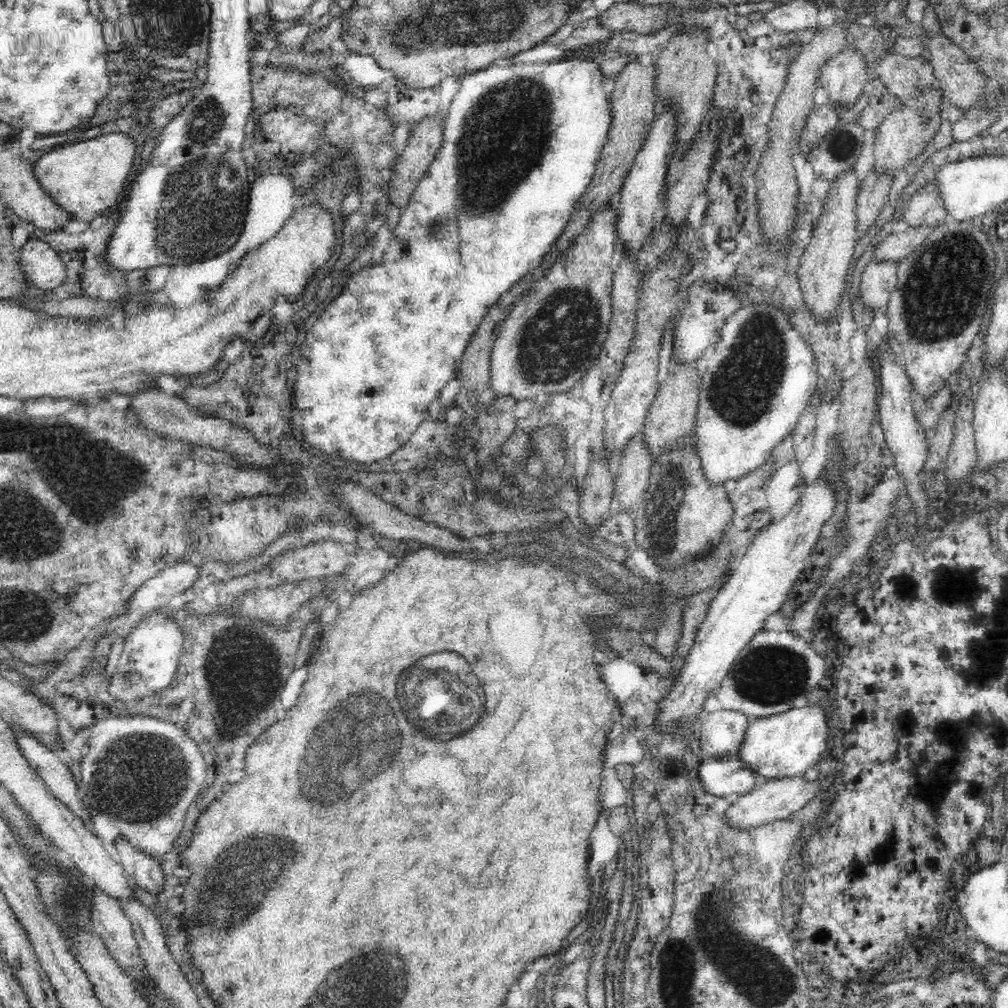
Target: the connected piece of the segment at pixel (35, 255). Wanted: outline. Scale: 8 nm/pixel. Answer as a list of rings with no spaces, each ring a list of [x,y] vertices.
[[[29,238],[20,250],[20,262],[25,277],[40,292],[49,292],[63,284],[66,267],[48,243]]]

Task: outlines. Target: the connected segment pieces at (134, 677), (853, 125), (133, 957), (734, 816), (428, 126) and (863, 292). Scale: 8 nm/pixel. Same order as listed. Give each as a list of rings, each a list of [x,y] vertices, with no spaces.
[[[164,613],[148,614],[124,639],[124,652],[118,662],[116,678],[112,678],[111,692],[120,698],[141,698],[141,696],[163,692],[176,677],[178,662],[182,654],[183,632],[181,626]]]
[[[839,119],[836,128],[830,133],[826,134],[822,140],[818,141],[818,146],[809,150],[807,160],[814,168],[816,177],[832,182],[836,180],[842,172],[846,172],[850,166],[858,160],[858,156],[862,153],[862,144],[864,144],[864,131],[857,122],[844,122]]]
[[[92,885],[94,890],[94,908],[91,910],[93,931],[96,936],[100,935],[100,938],[106,944],[108,952],[116,959],[118,965],[124,969],[124,973],[132,979],[134,991],[147,1002],[147,992],[150,987],[154,987],[154,982],[149,976],[144,960],[141,959],[140,948],[136,943],[131,920],[123,913],[116,899],[106,895],[100,887]]]
[[[774,778],[760,780],[755,790],[744,794],[726,812],[726,819],[730,825],[736,827],[764,826],[765,823],[774,823],[780,818],[788,818],[790,814],[804,808],[810,798],[818,794],[818,788],[812,782],[804,782],[802,778]]]
[[[432,114],[419,120],[414,126],[410,136],[407,139],[406,146],[402,153],[397,156],[397,161],[393,167],[391,182],[388,189],[390,203],[403,210],[410,202],[414,189],[420,183],[420,180],[428,173],[430,163],[434,160],[436,153],[440,150],[443,143],[442,115]]]
[[[872,261],[867,264],[860,284],[860,299],[869,312],[886,312],[891,292],[896,288],[899,263]]]

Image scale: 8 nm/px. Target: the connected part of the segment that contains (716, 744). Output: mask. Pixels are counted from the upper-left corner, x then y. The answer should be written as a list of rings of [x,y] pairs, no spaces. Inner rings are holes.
[[[716,710],[706,714],[701,724],[703,750],[707,757],[737,754],[750,720],[740,712]]]

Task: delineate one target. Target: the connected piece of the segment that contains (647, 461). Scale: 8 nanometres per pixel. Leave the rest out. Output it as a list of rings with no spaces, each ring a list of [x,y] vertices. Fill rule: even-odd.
[[[643,432],[634,434],[615,467],[615,489],[609,506],[611,514],[637,509],[650,479],[652,464]]]

